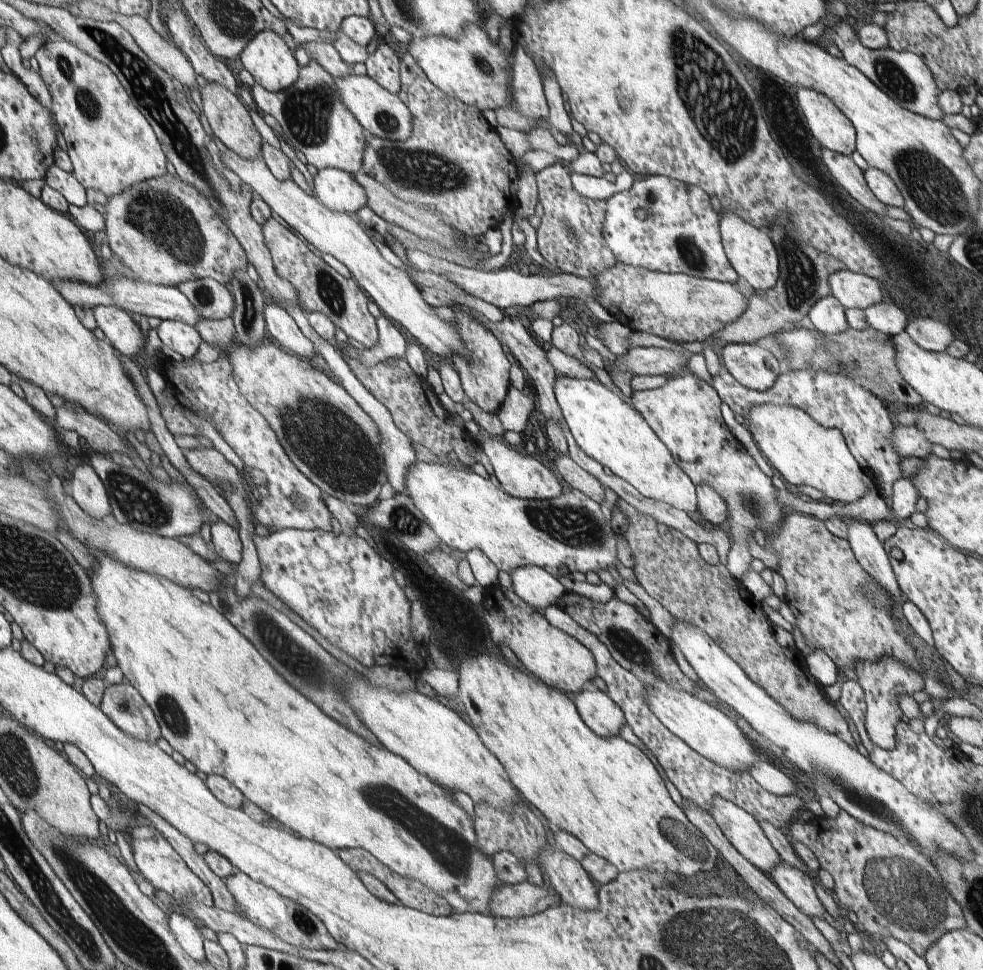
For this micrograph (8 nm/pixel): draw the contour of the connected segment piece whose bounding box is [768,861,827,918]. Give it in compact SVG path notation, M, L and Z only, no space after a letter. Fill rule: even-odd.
M788 863L779 864L770 875L778 888L798 907L806 916L823 918L827 910L815 891L813 880L808 874L790 866Z

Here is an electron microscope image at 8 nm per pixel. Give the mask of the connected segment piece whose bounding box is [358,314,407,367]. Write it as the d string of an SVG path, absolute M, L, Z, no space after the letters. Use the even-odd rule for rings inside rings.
M384 314L377 318L377 331L379 332L378 344L373 349L367 349L364 355L358 360L363 364L382 363L389 357L393 359L405 359L407 351L406 338L402 336L399 325L390 320Z

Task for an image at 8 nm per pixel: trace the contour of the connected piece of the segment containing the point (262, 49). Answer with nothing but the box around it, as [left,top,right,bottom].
[239,32,298,92]

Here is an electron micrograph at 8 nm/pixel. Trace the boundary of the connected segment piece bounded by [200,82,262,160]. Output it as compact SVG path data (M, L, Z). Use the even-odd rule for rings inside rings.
M209 82L206 87L202 87L200 91L202 110L205 112L214 136L219 138L228 149L238 153L238 156L250 160L261 158L262 138L258 134L256 126L252 124L252 117L248 114L248 110L240 104L240 100L234 96L234 93L225 86L212 82Z

